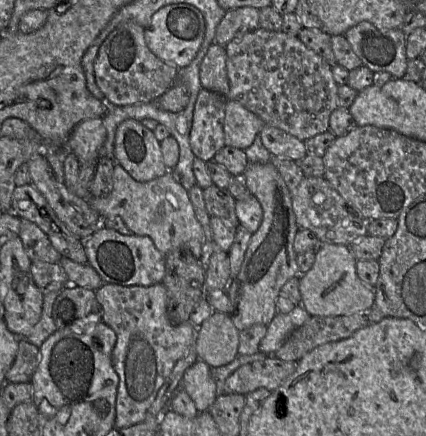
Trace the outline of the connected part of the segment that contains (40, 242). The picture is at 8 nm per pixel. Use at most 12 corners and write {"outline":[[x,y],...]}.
{"outline":[[21,218],[19,237],[31,260],[59,264],[62,255],[35,223]]}

